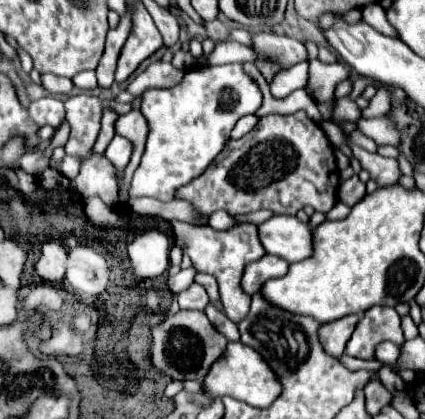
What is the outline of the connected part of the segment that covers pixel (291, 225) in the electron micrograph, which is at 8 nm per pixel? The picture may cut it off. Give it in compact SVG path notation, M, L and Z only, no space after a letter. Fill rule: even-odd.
M273 216L261 224L257 224L259 240L267 254L279 256L287 262L299 262L311 256L311 226L299 222L295 216Z

